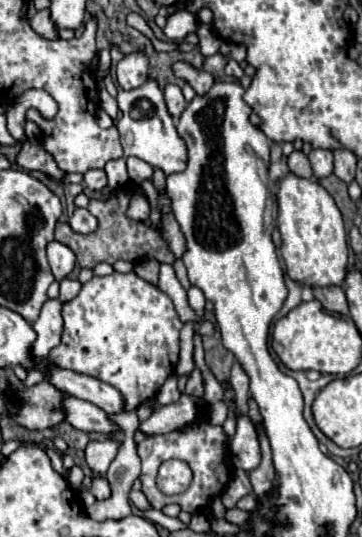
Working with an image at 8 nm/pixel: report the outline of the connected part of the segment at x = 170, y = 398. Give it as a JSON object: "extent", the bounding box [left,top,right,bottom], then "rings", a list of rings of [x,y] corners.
{"extent":[157,375,181,405],"rings":[[[169,375],[167,381],[163,383],[163,387],[159,389],[157,393],[157,403],[161,405],[169,405],[169,403],[175,403],[177,399],[181,397],[181,391],[177,389],[177,375]]]}

